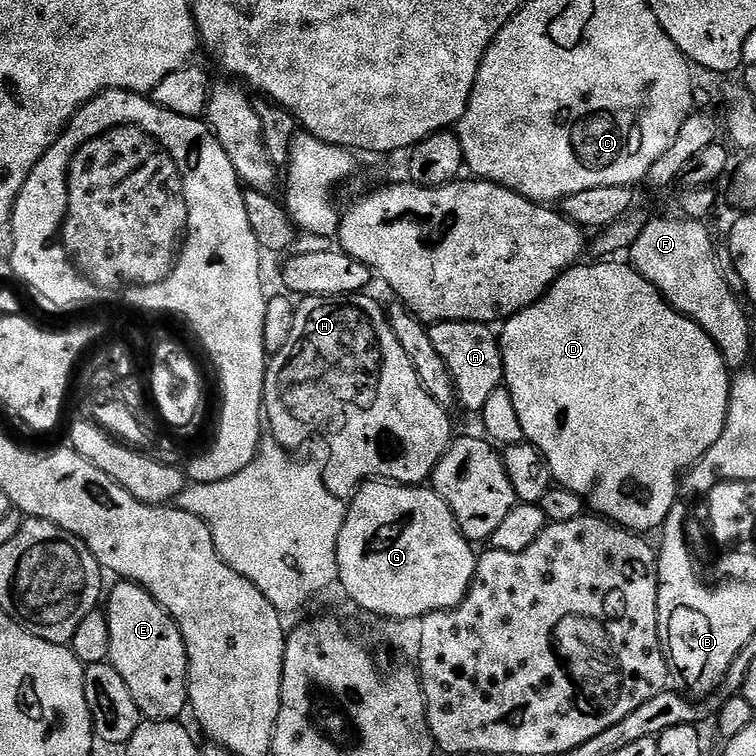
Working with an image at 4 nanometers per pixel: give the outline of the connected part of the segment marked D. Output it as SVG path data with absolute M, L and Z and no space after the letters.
M580 262L580 263L577 263L577 264L576 264L576 265L575 265L575 266L573 266L573 267L570 267L570 268L567 268L567 269L566 269L566 271L564 271L564 273L563 273L563 274L562 274L562 275L561 275L561 276L559 276L559 278L557 278L557 279L556 279L556 281L555 281L555 282L554 282L554 283L553 283L553 284L551 284L551 285L550 285L550 287L549 287L549 288L548 288L548 291L547 291L547 292L545 292L545 293L544 293L544 295L543 295L543 296L541 296L541 297L540 297L540 299L539 299L539 300L536 300L536 301L535 301L535 302L533 302L533 303L532 303L532 304L531 304L531 306L530 306L530 307L528 307L528 308L523 308L523 309L522 309L522 310L521 310L521 312L516 312L516 313L515 313L515 314L513 314L513 315L512 315L512 316L511 316L511 317L510 317L510 318L509 318L509 319L508 319L508 320L506 320L506 321L503 321L503 324L502 324L502 327L501 327L501 328L504 328L504 329L502 329L502 330L501 330L501 329L499 329L499 332L498 332L498 339L499 339L499 341L500 341L500 353L501 353L501 354L502 354L502 358L503 358L503 359L504 359L504 382L503 382L503 387L506 387L506 388L508 388L508 389L509 389L509 390L510 390L510 398L514 398L514 410L518 410L518 422L522 422L522 430L523 430L523 431L524 431L524 438L525 438L525 441L527 441L527 443L530 443L530 444L532 444L532 445L534 445L534 447L535 447L535 448L536 448L536 449L538 449L538 451L539 451L539 452L540 452L540 453L542 453L542 455L543 455L543 456L544 456L544 457L545 457L545 458L546 458L546 462L547 462L547 463L548 463L548 465L549 465L549 466L550 466L550 470L551 470L551 471L552 471L552 479L553 479L553 481L555 481L555 483L556 483L556 484L557 484L557 485L559 485L559 487L562 487L562 488L564 488L564 489L566 489L566 491L568 491L568 492L573 492L573 493L574 493L574 494L578 494L578 495L579 495L579 496L582 496L582 497L585 497L585 498L586 498L586 504L587 504L587 507L588 507L588 508L589 508L589 509L591 509L591 511L592 511L592 512L593 512L593 513L595 513L595 515L598 515L598 516L602 516L602 517L604 517L604 519L606 519L606 520L610 520L610 521L612 521L612 523L613 523L613 524L619 524L619 525L620 525L620 527L621 527L621 528L627 528L627 529L628 529L628 531L630 531L630 532L634 532L634 533L637 533L637 534L649 534L649 533L648 533L648 532L652 532L652 531L654 531L654 532L653 532L653 533L655 533L655 532L656 532L656 531L657 531L657 530L660 530L660 529L663 529L663 526L664 526L664 523L665 523L665 522L666 522L666 518L667 518L667 517L668 517L668 515L669 515L669 514L670 514L670 510L671 510L671 509L672 509L672 508L673 508L673 506L675 506L675 505L676 505L676 503L678 503L678 496L676 496L676 488L677 488L677 492L678 492L678 485L679 485L679 484L680 484L680 483L681 483L681 480L682 480L682 474L684 474L684 473L687 473L687 472L688 472L688 471L689 471L689 469L691 469L691 468L692 468L692 467L693 467L693 466L695 466L695 465L697 465L697 464L699 464L699 462L700 462L700 460L701 460L701 459L702 459L702 458L703 458L703 457L704 457L704 456L705 456L705 454L707 454L707 452L708 452L708 451L709 451L709 450L710 450L710 446L714 446L714 442L718 442L718 438L719 438L719 437L720 437L720 435L721 435L721 434L722 434L722 430L723 430L723 429L724 429L724 427L725 427L725 426L726 426L726 418L727 418L727 417L728 417L728 399L729 399L729 398L730 398L730 390L731 390L731 389L732 389L732 382L731 382L731 379L730 379L730 369L729 369L729 366L728 366L728 363L727 363L727 362L725 362L725 361L724 361L724 359L723 359L723 358L722 358L722 354L721 354L721 353L720 353L720 351L719 351L719 350L718 350L718 346L717 346L717 345L716 345L716 344L715 344L715 343L714 343L714 342L713 342L713 341L712 341L712 340L711 340L711 338L710 338L710 337L709 337L709 336L708 336L708 335L707 335L707 334L706 334L706 330L702 330L702 329L701 329L701 328L699 328L699 326L698 326L698 325L696 325L696 323L695 323L695 322L694 322L694 321L692 321L692 320L691 320L691 319L690 319L690 318L686 318L686 317L685 317L685 316L684 316L684 315L682 315L682 314L681 314L681 313L680 313L680 312L679 312L679 311L678 311L678 310L674 310L674 309L673 309L673 308L672 308L672 307L671 307L671 306L669 306L669 304L668 304L668 303L667 303L667 302L665 302L665 301L664 301L664 295L662 295L662 294L661 294L661 293L660 293L660 291L659 291L659 290L658 290L658 289L657 289L657 288L655 288L655 286L654 286L654 285L652 285L652 284L651 284L651 283L650 283L650 282L646 282L646 278L642 278L642 274L638 274L638 273L637 273L637 272L636 272L636 270L635 270L635 268L633 268L633 267L631 267L631 266L629 266L629 265L628 265L628 264L627 264L627 263L624 263L624 264L625 264L625 265L624 265L624 264L612 264L612 263L616 263L616 262L592 262L592 263L596 263L596 264L584 264L584 263L585 263L585 262Z

